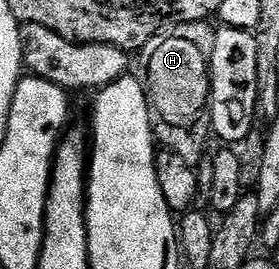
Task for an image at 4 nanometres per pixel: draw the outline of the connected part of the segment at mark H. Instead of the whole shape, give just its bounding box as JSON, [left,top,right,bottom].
[140,20,214,166]

